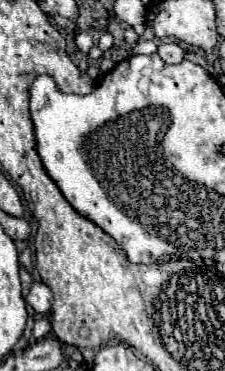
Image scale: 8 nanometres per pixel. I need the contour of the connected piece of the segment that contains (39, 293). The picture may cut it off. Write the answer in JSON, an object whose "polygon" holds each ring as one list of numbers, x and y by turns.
{"polygon":[[33,282,29,288,29,294,25,296,25,300,33,306,33,310,37,314,47,314,51,310,51,300,53,300,53,292,47,284,43,282]]}

